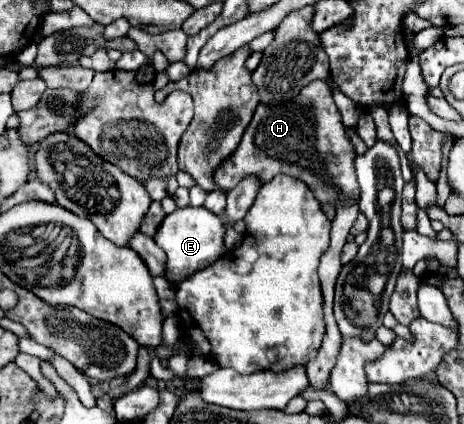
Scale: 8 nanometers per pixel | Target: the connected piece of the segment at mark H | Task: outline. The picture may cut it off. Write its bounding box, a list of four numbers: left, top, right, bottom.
[213,80,359,204]

